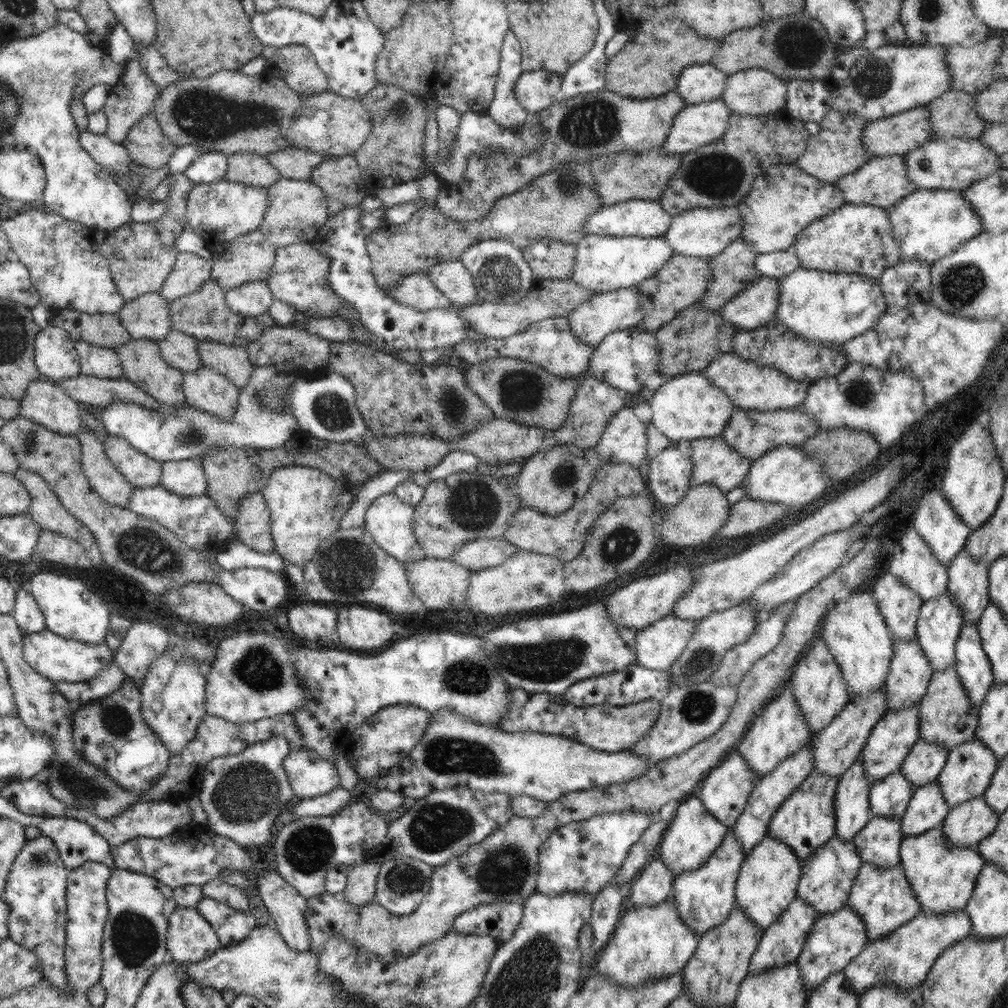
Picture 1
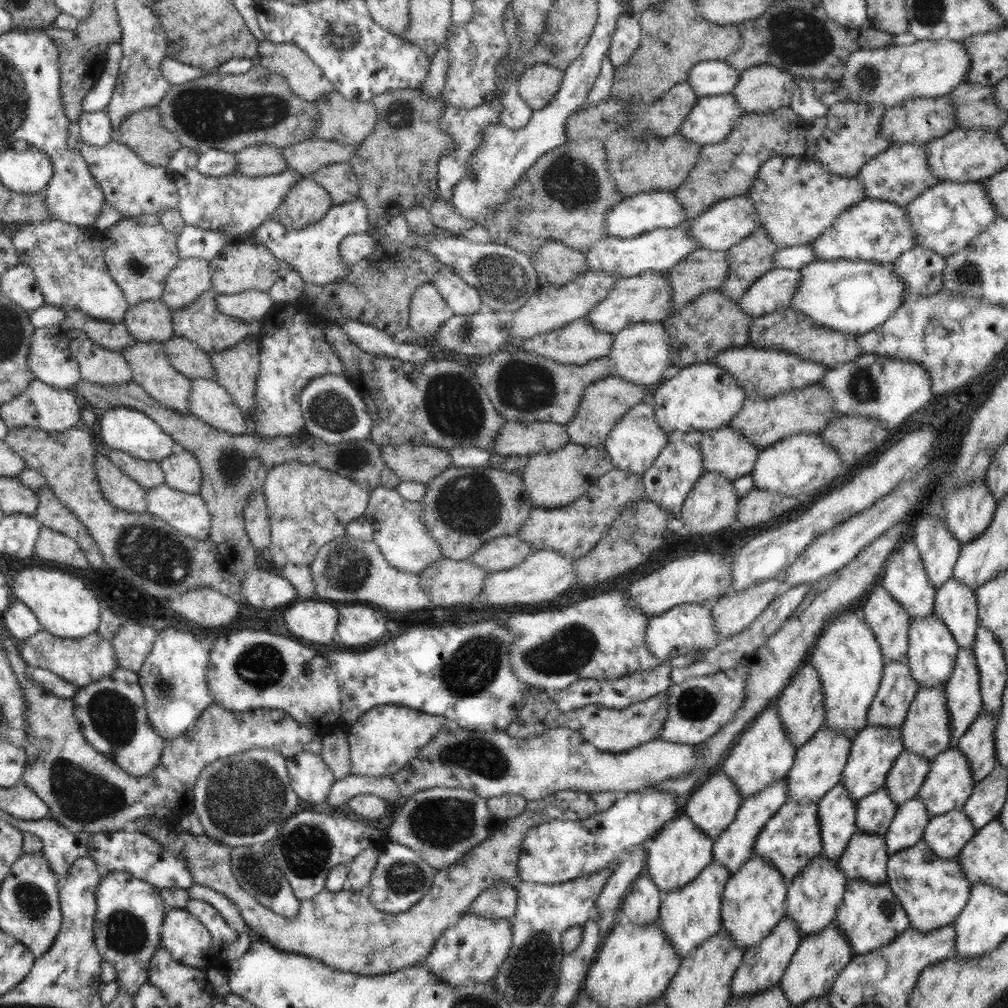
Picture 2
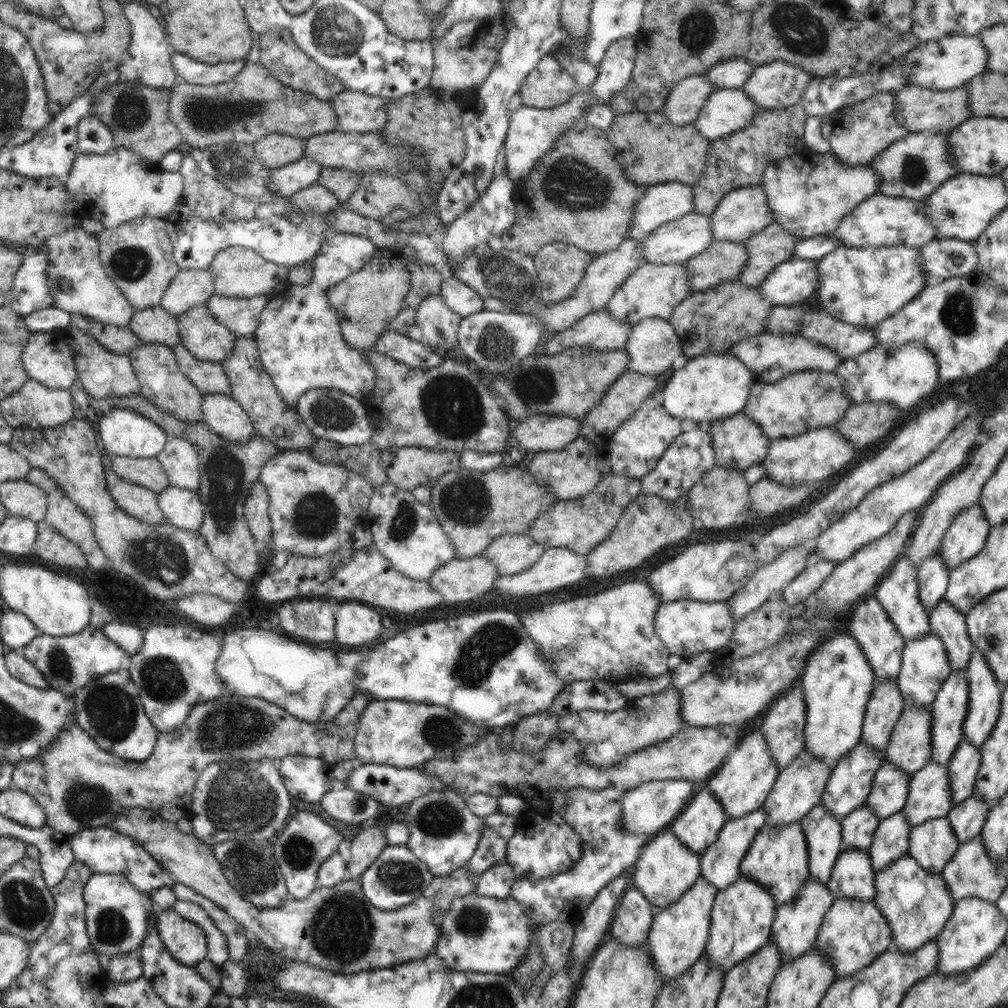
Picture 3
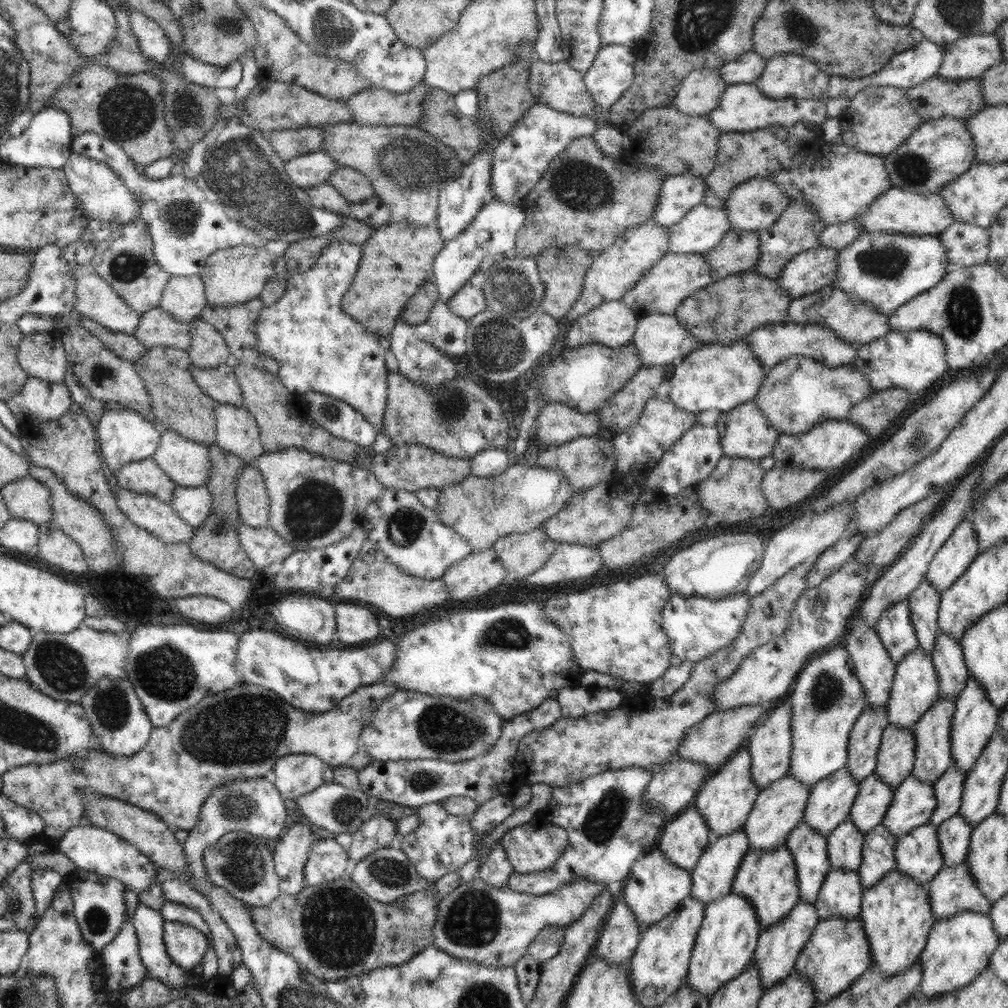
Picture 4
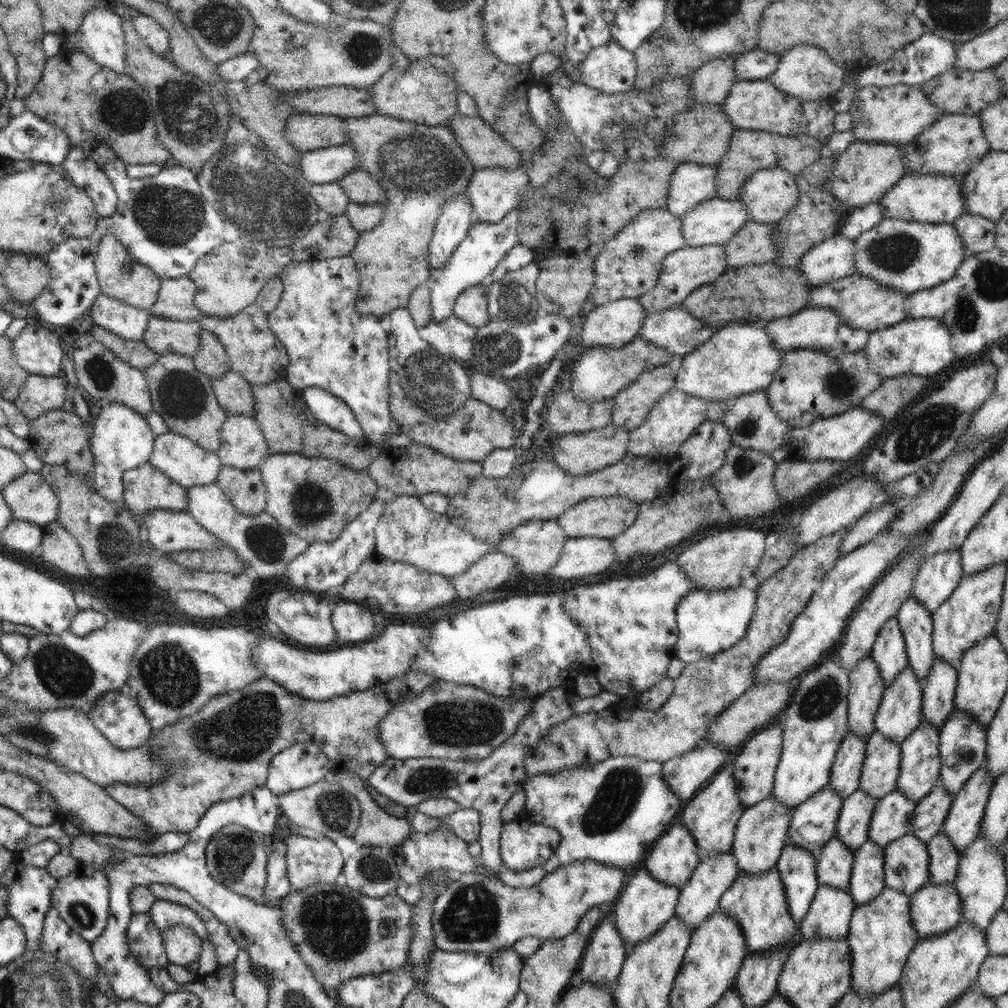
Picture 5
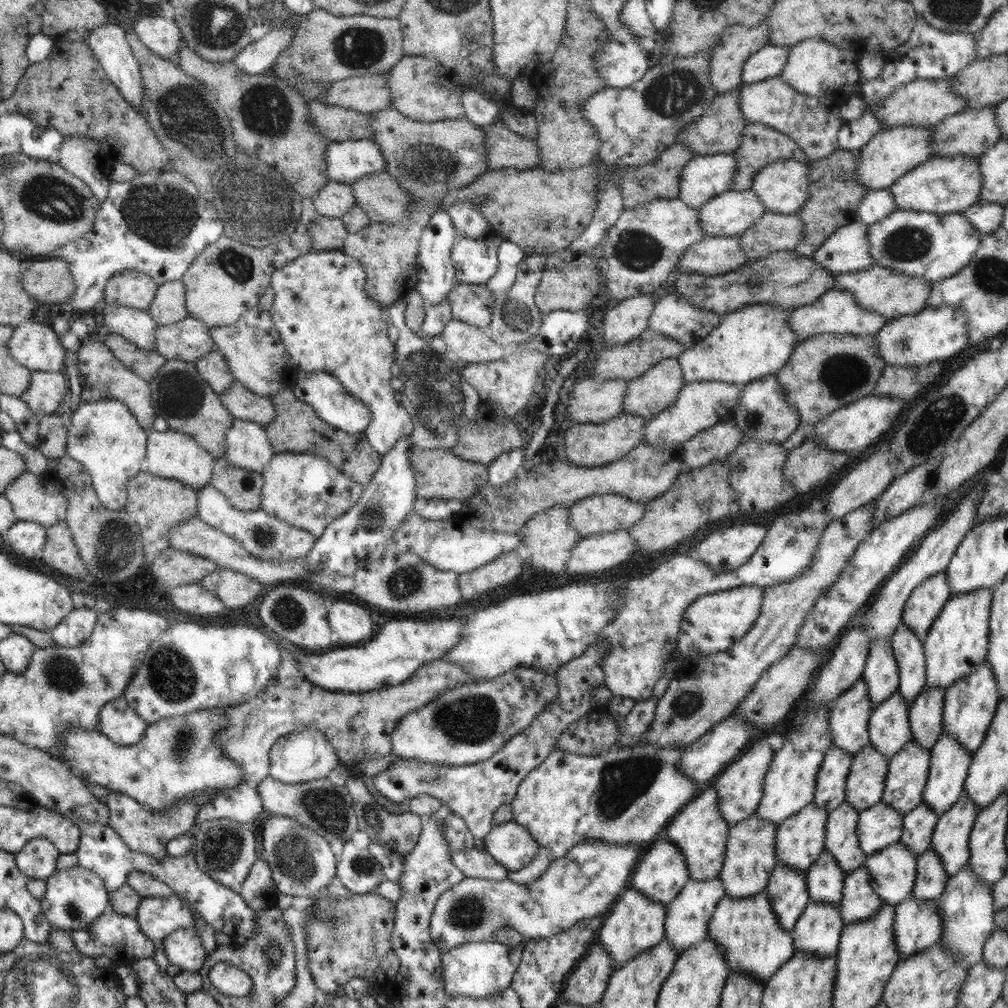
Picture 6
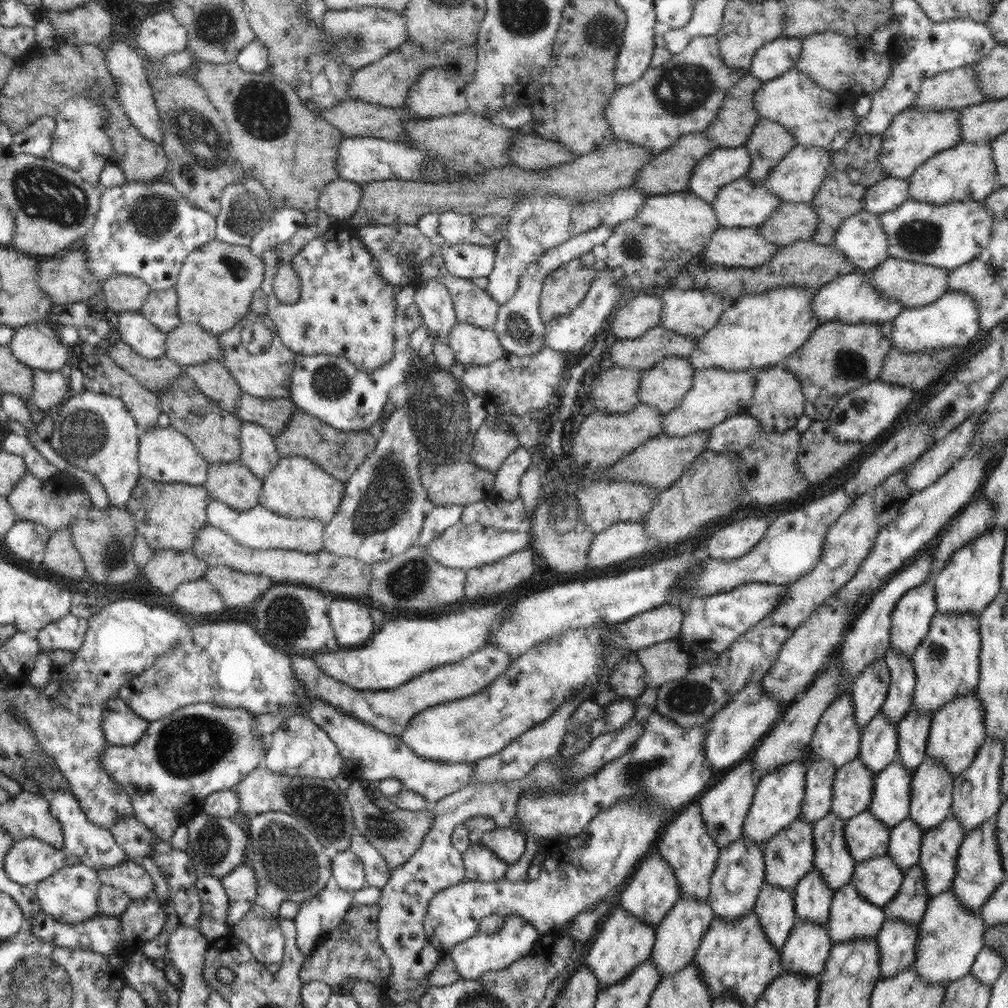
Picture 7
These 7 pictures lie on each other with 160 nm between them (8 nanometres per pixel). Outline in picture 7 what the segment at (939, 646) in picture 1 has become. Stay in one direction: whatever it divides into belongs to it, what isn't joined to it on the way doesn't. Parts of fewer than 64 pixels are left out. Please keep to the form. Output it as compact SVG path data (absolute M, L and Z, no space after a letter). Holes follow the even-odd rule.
M880 709L862 729L859 759L877 775L897 760L899 740L897 725L892 725Z

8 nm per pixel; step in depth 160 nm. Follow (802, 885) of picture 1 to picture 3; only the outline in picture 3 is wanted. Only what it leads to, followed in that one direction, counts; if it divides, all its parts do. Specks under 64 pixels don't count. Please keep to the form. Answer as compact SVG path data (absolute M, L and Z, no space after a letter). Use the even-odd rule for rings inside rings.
M809 879L800 887L800 890L788 902L778 906L772 923L770 941L776 943L780 949L784 962L798 958L808 952L816 944L817 932L824 920L824 915L836 900L831 890L825 885Z

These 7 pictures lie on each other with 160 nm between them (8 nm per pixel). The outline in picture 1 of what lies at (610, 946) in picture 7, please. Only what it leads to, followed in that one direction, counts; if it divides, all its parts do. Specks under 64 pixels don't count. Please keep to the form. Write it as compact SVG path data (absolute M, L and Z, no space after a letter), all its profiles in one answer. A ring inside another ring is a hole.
M684 799L678 806L678 810L676 810L676 816L663 832L657 856L662 859L662 862L673 872L675 877L687 870L696 870L722 844L723 838L727 835L729 829L704 809L700 799Z

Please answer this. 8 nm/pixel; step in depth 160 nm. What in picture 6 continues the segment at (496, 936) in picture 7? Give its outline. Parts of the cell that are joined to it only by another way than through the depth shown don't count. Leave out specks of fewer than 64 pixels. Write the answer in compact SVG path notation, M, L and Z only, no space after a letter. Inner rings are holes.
M472 942L447 950L441 955L445 991L450 997L462 995L473 999L487 999L500 990L510 987L524 947L524 942L522 946Z

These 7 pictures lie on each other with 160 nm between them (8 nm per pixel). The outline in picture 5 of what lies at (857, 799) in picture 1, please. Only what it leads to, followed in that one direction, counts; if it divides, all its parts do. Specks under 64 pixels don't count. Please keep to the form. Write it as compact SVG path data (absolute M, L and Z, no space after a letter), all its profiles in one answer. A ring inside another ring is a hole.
M789 841L775 864L794 922L799 923L806 916L817 891L816 865L817 857Z

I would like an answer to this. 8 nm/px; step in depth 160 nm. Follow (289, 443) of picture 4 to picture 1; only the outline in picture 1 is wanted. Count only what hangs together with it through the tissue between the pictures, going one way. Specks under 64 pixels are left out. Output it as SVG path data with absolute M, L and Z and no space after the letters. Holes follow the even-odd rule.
M199 340L198 352L203 366L223 374L240 389L248 384L254 366L245 347Z

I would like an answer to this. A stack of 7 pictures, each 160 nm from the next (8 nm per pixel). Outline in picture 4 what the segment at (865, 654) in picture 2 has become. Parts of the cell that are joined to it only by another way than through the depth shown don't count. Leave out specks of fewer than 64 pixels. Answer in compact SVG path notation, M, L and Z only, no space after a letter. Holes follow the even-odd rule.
M843 643L814 654L798 674L787 702L792 705L792 750L787 774L812 788L814 784L844 767L848 760L850 732L860 713L867 707L866 693L854 673L850 654Z

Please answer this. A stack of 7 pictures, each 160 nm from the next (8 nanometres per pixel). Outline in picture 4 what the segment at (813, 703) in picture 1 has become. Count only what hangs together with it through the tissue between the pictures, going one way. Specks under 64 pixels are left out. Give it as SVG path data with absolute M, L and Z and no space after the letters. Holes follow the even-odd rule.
M785 701L781 706L772 708L762 719L759 726L754 729L749 737L747 749L750 753L752 764L749 768L751 779L762 789L780 780L789 771L790 753L792 750L792 705Z

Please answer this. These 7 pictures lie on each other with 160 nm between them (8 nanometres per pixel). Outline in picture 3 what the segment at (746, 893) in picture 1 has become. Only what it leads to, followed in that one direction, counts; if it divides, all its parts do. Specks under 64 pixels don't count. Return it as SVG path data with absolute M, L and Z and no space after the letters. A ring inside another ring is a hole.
M742 874L729 888L719 890L710 915L710 938L703 952L709 958L709 966L727 973L733 966L768 944L776 909L773 896L749 876Z

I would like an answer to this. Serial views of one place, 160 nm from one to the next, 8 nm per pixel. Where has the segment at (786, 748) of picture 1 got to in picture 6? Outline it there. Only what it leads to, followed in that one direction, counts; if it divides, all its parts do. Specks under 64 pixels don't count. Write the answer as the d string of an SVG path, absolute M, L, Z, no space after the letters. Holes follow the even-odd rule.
M714 787L704 790L678 811L667 824L663 836L682 851L693 880L712 880L722 868L729 835L728 823L718 811L718 793Z

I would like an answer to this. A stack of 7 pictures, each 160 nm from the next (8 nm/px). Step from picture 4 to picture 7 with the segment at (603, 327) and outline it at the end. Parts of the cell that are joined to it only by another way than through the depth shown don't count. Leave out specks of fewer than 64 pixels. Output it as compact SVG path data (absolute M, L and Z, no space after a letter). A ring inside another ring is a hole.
M640 293L626 301L626 305L614 312L610 319L610 334L618 339L635 339L641 337L649 328L660 323L662 301L655 296Z

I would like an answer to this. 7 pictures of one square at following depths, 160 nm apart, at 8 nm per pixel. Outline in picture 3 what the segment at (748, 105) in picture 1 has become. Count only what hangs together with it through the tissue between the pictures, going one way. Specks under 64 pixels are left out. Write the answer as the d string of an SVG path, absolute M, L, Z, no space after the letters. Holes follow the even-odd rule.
M773 60L753 67L752 76L742 90L762 109L782 109L800 104L812 79L811 74L796 65Z

